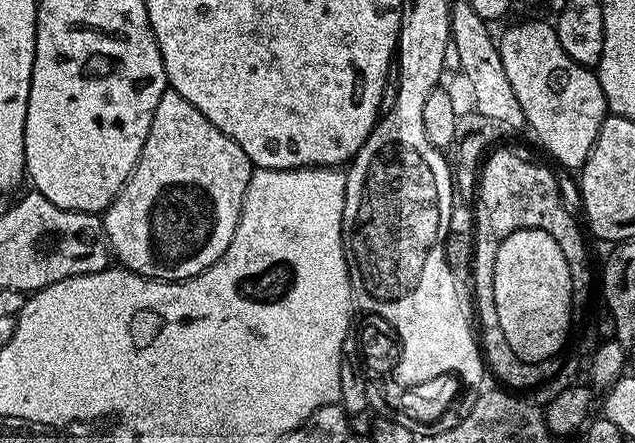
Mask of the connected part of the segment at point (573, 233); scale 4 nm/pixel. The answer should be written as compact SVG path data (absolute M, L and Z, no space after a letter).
M495 148L486 155L487 163L484 161L481 166L481 173L477 179L477 206L483 209L483 218L487 226L496 236L511 234L514 230L540 230L549 232L561 252L565 252L565 260L569 264L571 273L571 285L573 293L571 296L572 307L579 308L587 302L587 293L591 290L591 274L587 271L587 246L583 243L583 234L575 223L575 218L563 207L563 198L559 195L559 182L555 174L547 166L539 162L530 162L519 154L510 154L507 150Z

